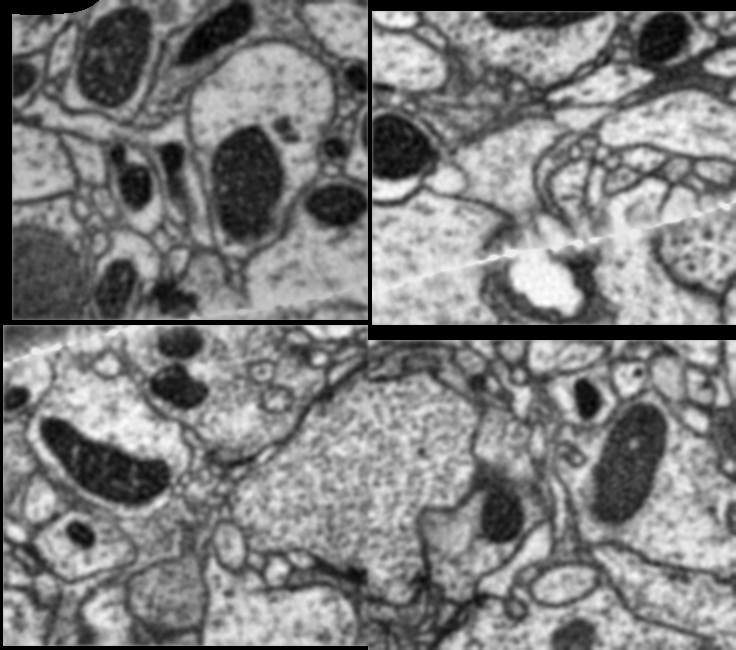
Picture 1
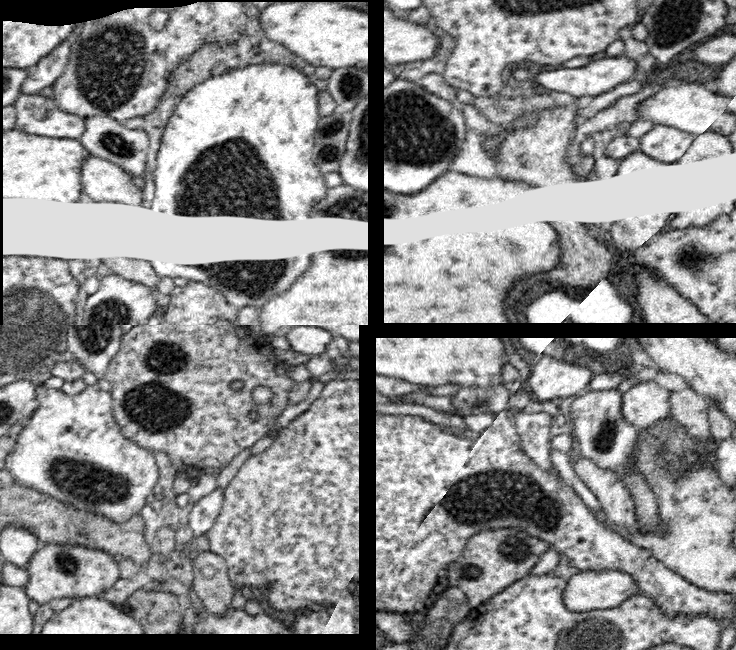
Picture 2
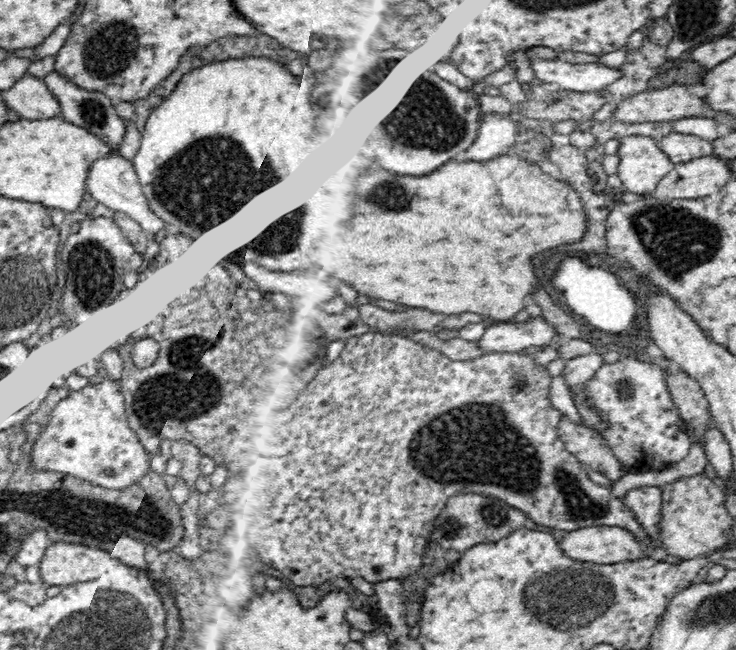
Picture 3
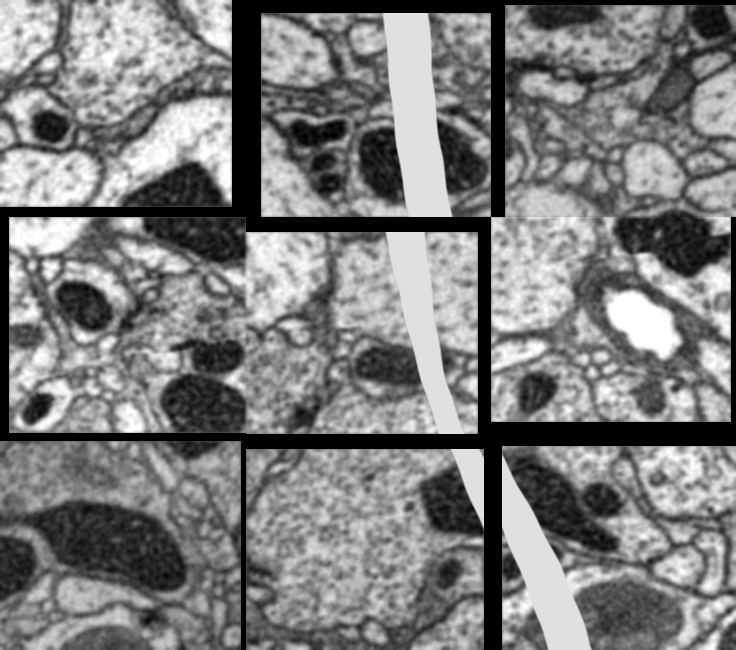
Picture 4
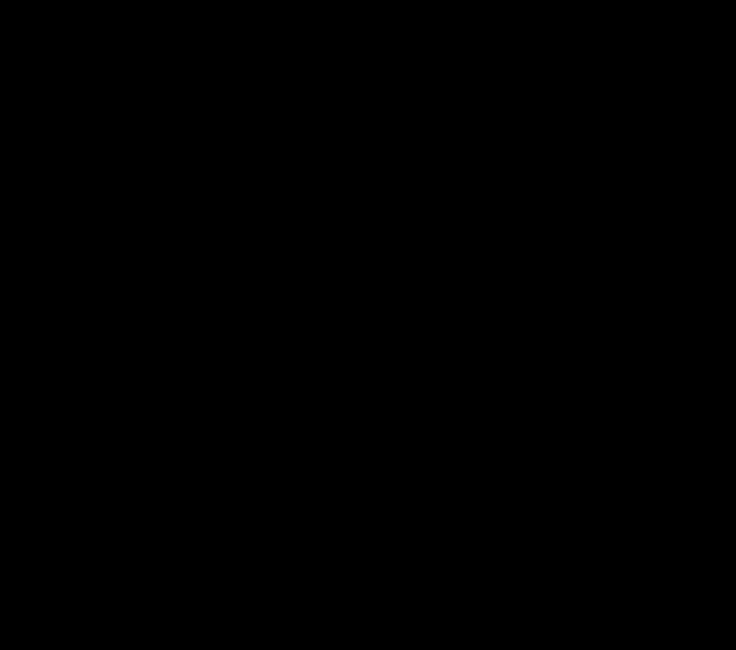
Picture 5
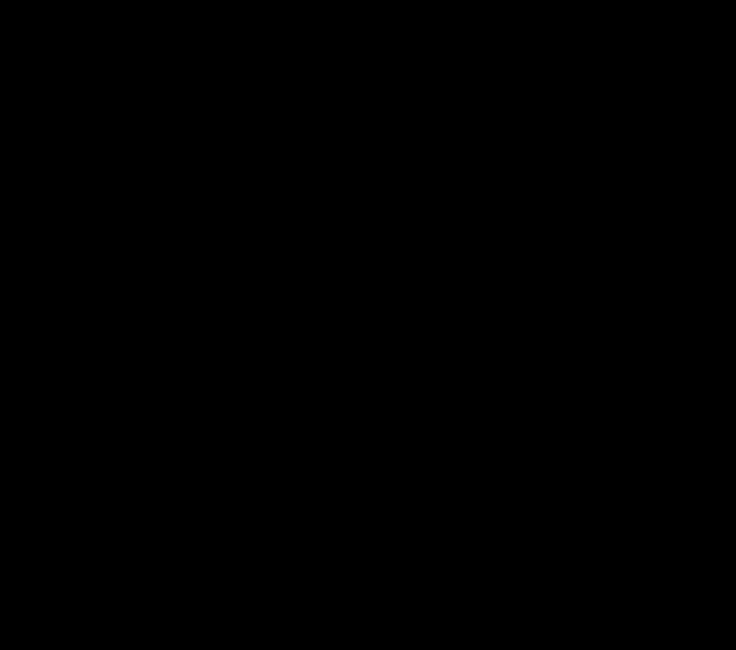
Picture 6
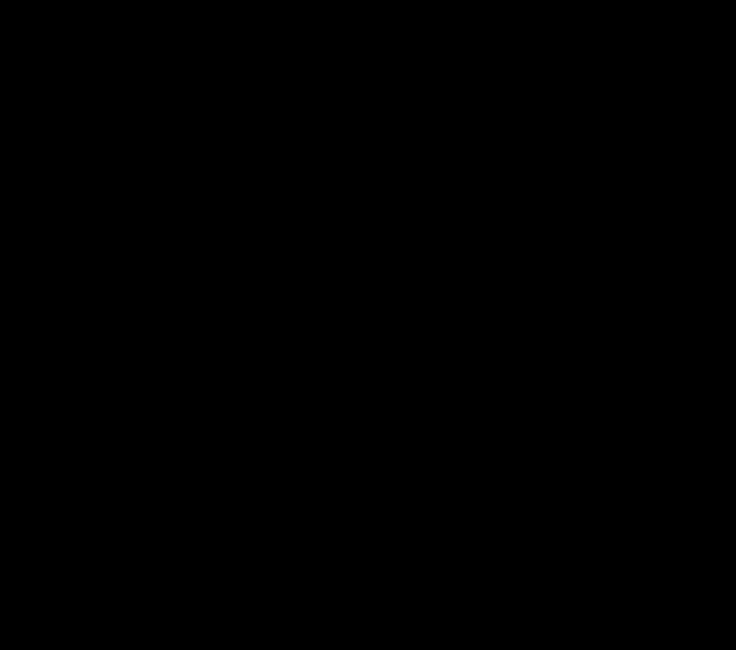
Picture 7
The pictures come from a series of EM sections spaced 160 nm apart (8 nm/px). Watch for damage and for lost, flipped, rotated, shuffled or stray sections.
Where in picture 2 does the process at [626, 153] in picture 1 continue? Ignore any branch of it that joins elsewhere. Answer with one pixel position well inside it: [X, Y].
[669, 145]

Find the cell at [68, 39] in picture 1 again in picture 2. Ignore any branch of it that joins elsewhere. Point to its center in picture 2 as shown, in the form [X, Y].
[44, 74]

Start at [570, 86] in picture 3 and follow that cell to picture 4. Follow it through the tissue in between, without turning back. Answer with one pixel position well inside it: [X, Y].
[538, 84]

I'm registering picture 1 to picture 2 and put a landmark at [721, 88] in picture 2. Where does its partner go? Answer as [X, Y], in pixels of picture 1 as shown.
[711, 106]

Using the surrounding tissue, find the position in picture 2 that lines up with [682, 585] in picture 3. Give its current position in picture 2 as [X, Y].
[708, 628]

